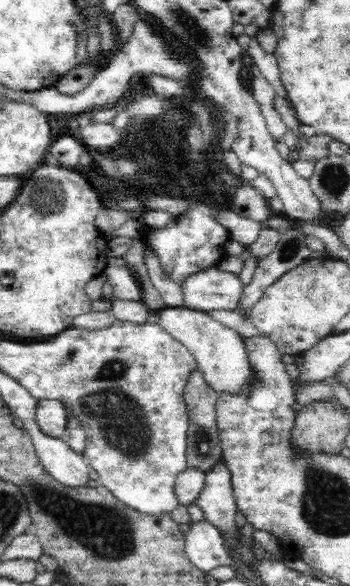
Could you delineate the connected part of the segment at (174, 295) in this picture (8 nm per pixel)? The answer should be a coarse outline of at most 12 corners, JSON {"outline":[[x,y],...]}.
{"outline":[[145,248],[148,279],[166,308],[184,307],[184,296],[159,259]]}

